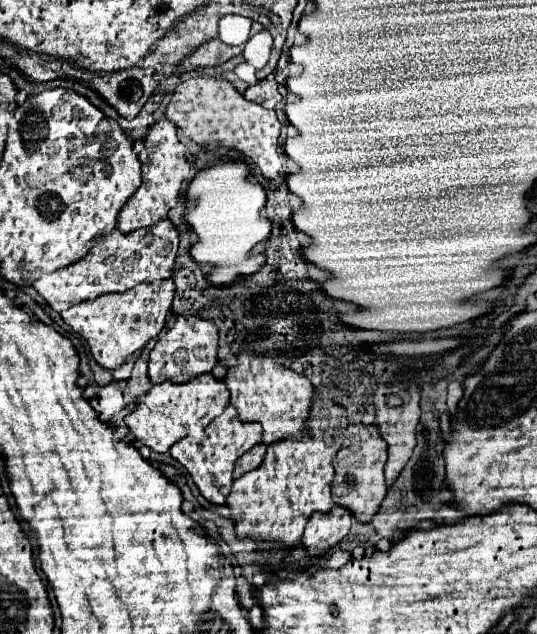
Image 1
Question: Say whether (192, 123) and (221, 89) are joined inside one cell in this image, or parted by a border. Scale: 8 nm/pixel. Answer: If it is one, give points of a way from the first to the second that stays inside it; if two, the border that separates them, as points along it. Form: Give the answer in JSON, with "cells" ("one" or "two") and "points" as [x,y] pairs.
{"cells":"one","points":[[208,107]]}

